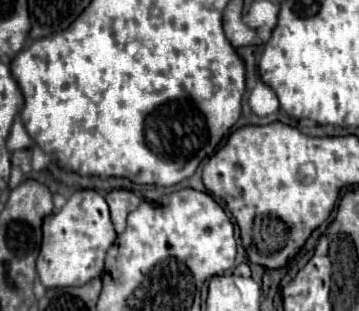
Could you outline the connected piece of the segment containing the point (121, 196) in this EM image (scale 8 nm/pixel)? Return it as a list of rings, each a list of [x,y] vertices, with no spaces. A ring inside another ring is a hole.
[[[111,191],[107,197],[107,203],[109,203],[109,209],[111,209],[111,221],[115,225],[115,231],[121,235],[125,231],[125,219],[127,215],[139,205],[141,197],[133,195],[131,191]]]

